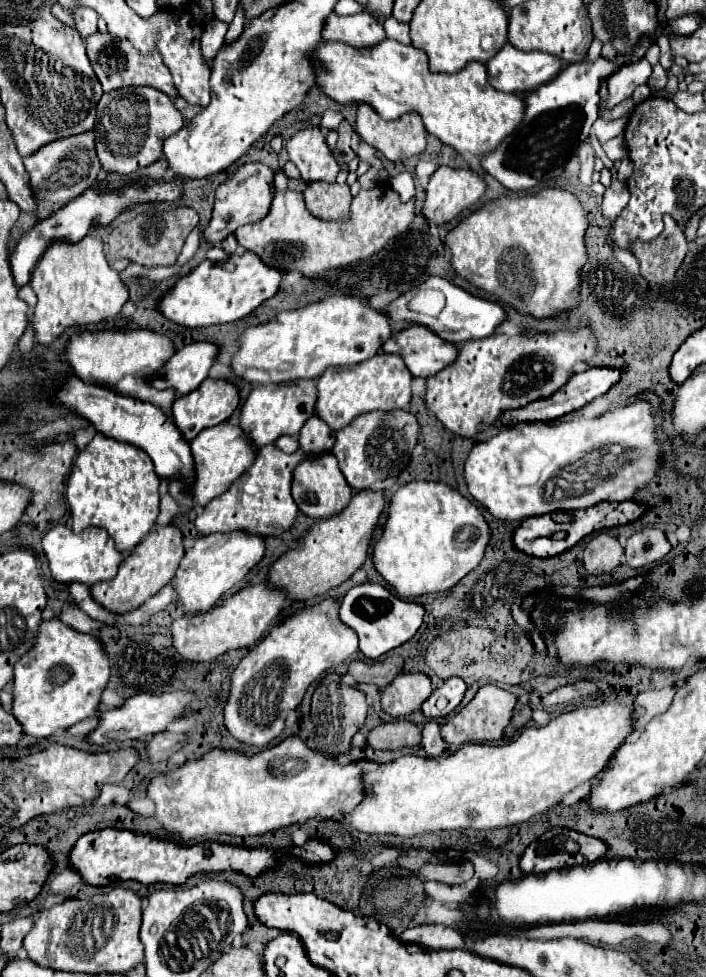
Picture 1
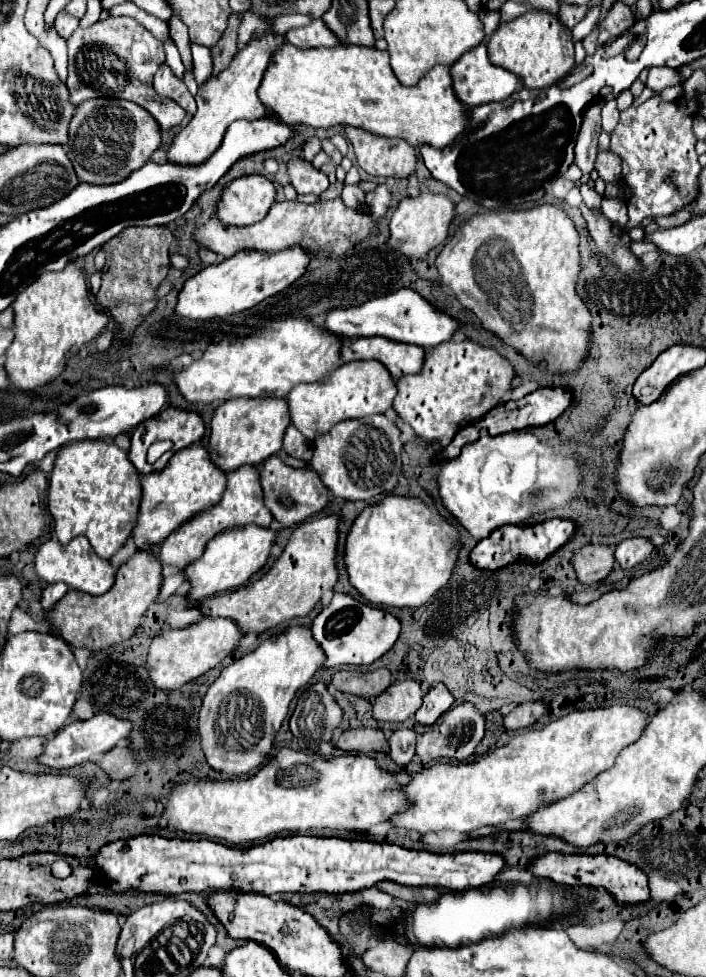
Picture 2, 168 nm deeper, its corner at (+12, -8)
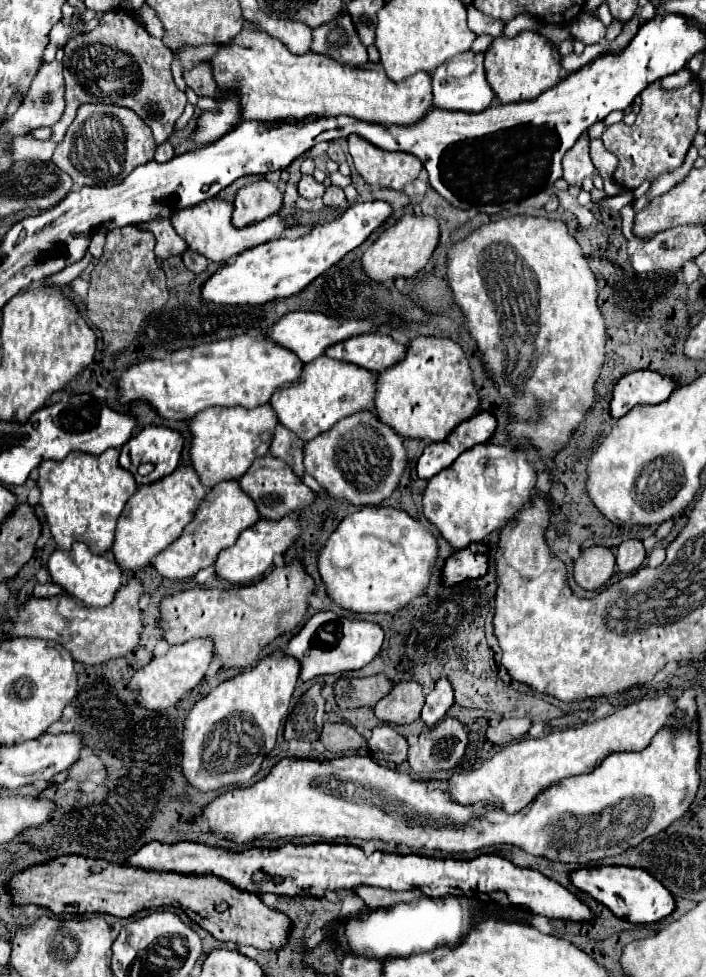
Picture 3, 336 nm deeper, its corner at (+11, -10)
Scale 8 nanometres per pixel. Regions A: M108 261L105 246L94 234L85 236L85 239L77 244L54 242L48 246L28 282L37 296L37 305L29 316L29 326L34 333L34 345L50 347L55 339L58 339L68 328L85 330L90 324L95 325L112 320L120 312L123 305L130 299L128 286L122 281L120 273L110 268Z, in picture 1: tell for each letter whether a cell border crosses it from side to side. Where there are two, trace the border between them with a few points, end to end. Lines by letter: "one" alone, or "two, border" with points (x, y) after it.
A: one

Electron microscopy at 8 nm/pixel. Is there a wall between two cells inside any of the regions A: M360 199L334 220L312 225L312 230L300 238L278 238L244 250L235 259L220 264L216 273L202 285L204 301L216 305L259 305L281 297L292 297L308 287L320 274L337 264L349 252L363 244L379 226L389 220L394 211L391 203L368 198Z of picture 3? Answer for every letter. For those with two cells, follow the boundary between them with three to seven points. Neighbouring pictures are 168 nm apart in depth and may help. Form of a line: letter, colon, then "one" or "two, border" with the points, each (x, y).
A: one

